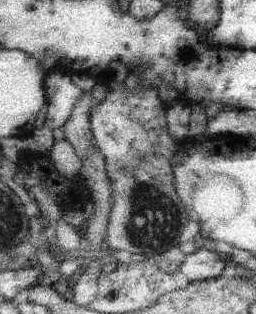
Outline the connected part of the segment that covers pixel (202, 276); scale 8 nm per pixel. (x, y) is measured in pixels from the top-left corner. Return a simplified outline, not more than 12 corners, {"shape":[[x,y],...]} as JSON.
{"shape":[[197,250],[177,274],[184,283],[221,278],[227,258]]}

